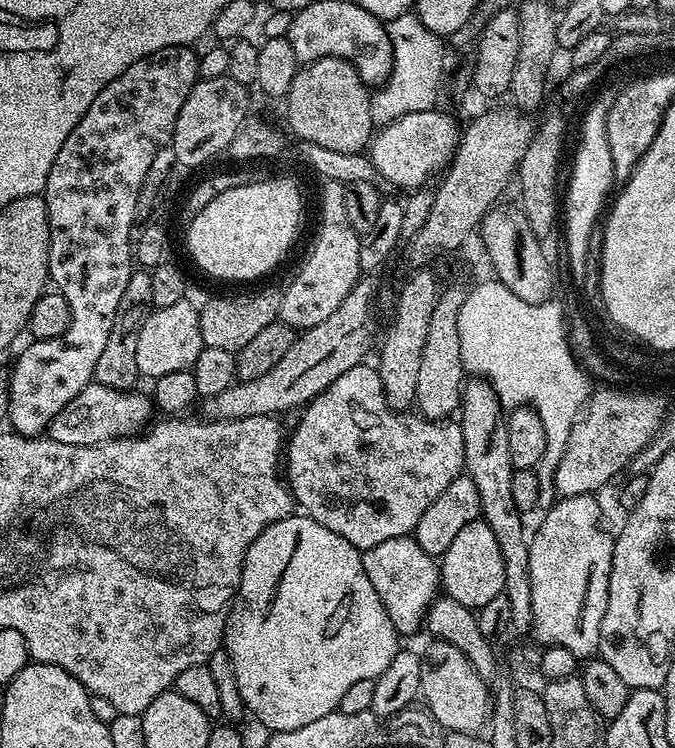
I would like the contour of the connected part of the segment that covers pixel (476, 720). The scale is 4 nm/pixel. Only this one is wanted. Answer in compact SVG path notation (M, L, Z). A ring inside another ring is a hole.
M433 639L428 649L423 649L422 682L420 696L425 700L426 708L442 729L449 732L475 732L487 725L490 720L490 688L484 679L474 670L474 666L458 650L458 646L450 646L450 642Z

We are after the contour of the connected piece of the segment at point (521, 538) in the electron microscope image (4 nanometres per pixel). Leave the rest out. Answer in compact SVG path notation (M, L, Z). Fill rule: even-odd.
M472 378L465 383L464 391L460 394L458 423L462 430L464 472L472 479L474 486L478 486L481 517L488 523L490 530L494 530L494 538L498 538L498 550L502 550L504 563L502 595L510 598L510 618L512 619L510 629L511 640L513 639L512 649L508 652L508 672L512 675L510 680L519 690L543 693L546 681L544 675L540 673L537 645L530 639L534 618L534 608L530 602L530 550L528 549L530 540L526 532L524 536L525 517L520 508L514 506L514 494L510 494L510 482L514 469L510 462L510 446L506 439L508 417L498 394L494 394L487 380Z

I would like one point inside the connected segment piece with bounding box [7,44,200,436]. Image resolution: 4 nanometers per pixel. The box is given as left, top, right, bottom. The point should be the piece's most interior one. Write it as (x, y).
(91, 195)

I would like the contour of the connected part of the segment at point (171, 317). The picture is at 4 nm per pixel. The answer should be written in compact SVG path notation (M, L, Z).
M185 298L171 306L153 308L146 322L142 322L142 330L138 334L138 370L141 377L155 378L170 374L173 370L190 370L194 362L198 362L198 354L202 354L205 346L202 342L200 309L190 301Z

